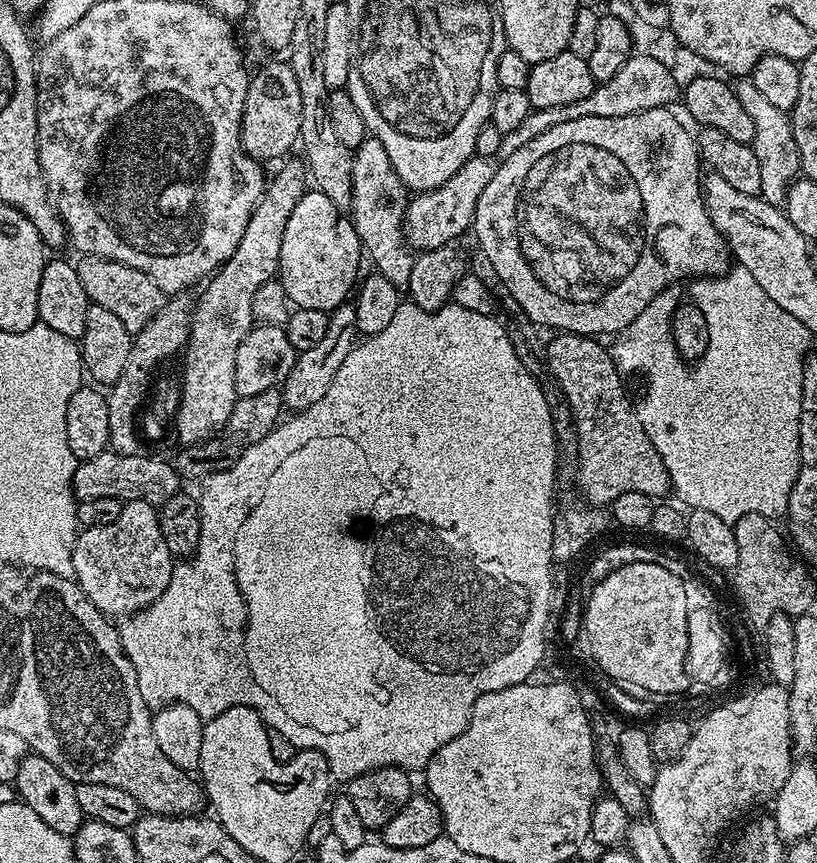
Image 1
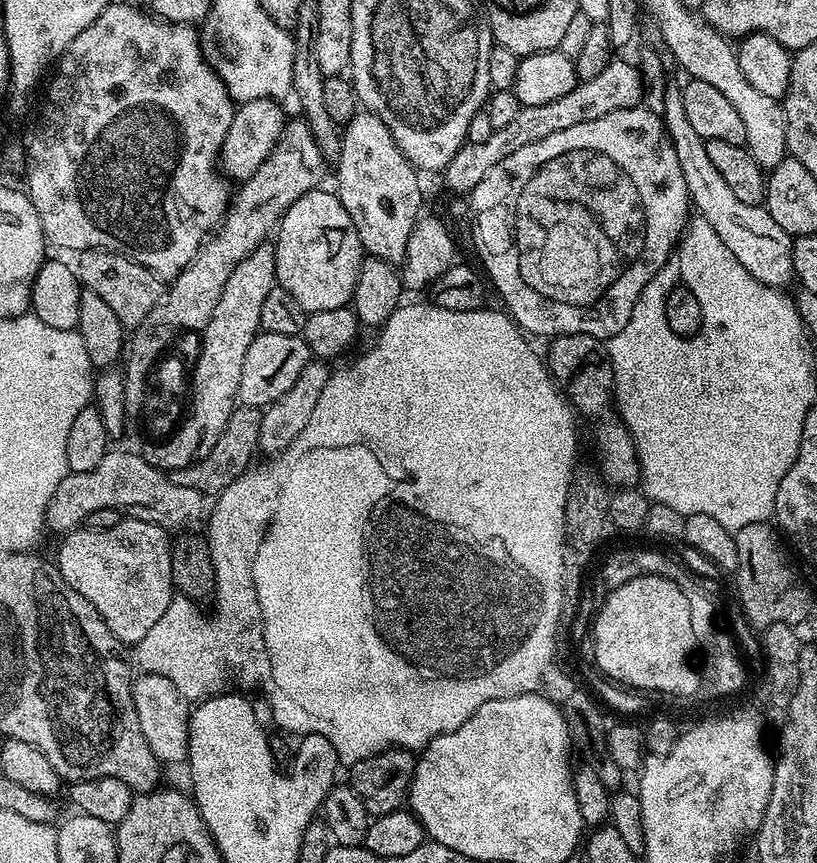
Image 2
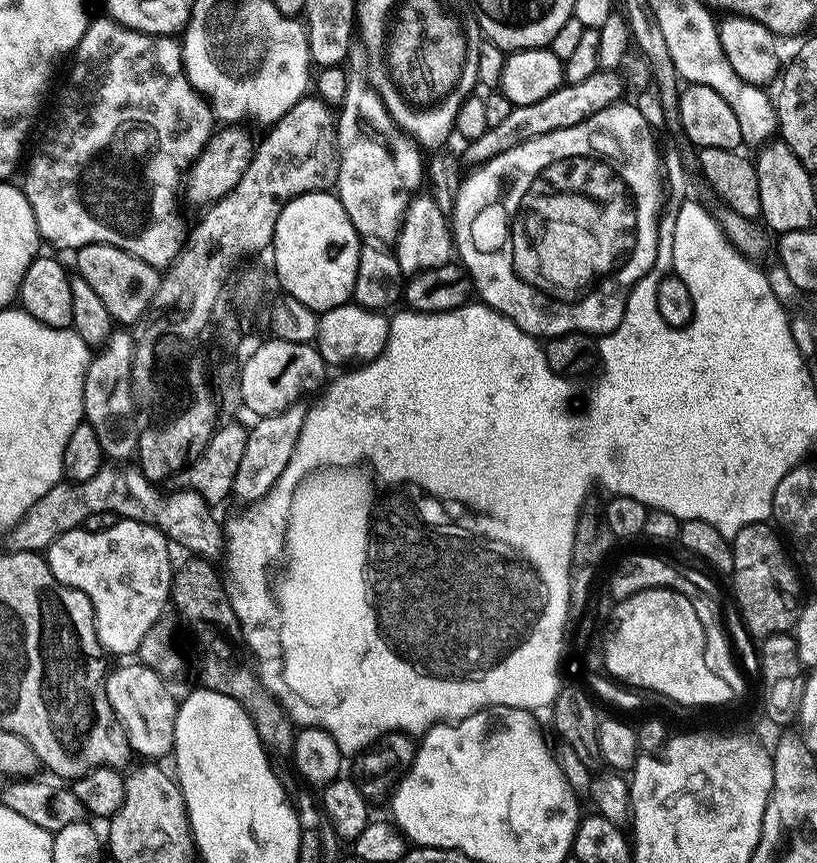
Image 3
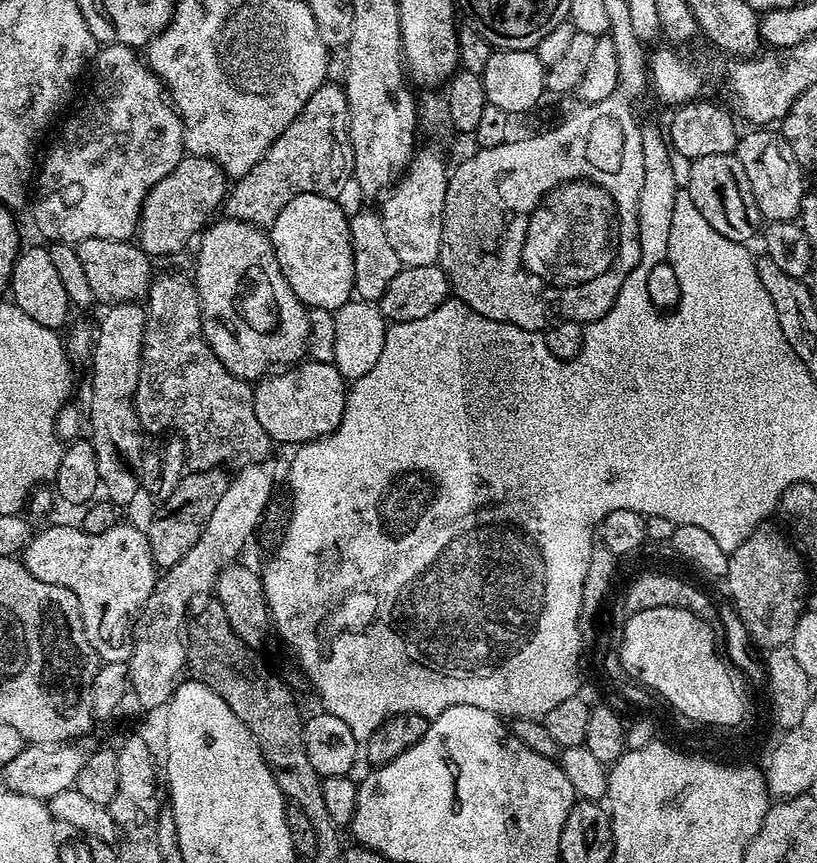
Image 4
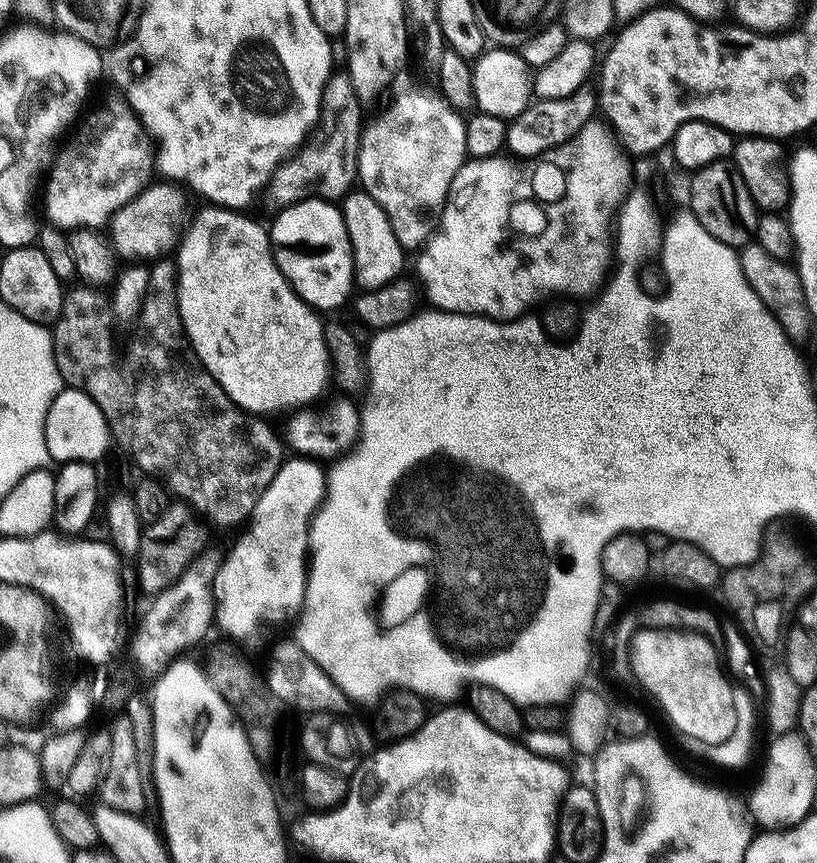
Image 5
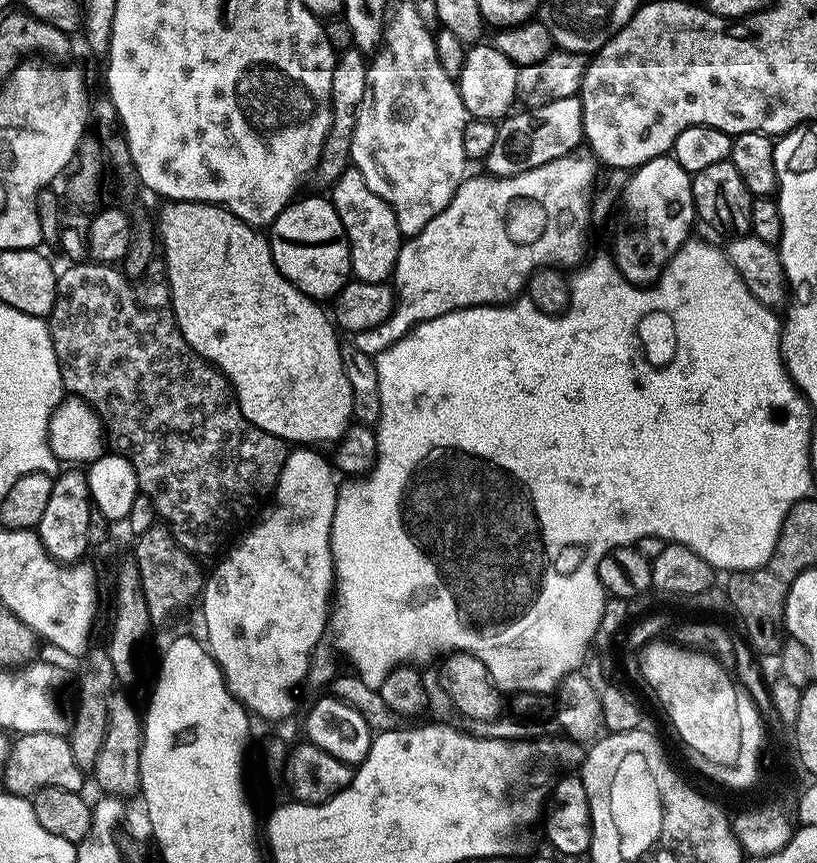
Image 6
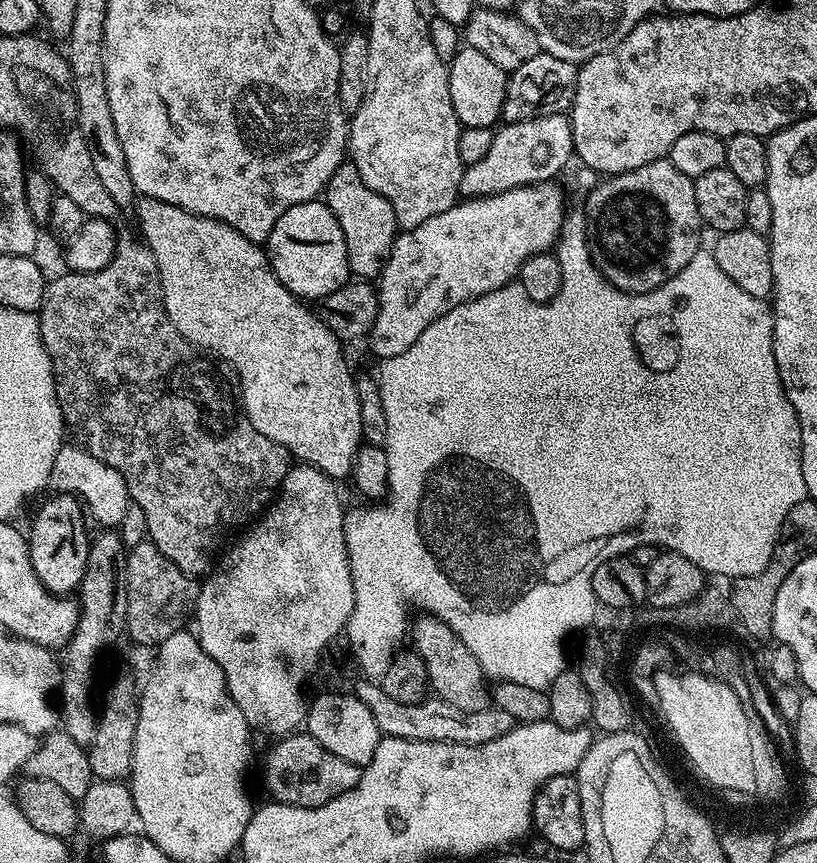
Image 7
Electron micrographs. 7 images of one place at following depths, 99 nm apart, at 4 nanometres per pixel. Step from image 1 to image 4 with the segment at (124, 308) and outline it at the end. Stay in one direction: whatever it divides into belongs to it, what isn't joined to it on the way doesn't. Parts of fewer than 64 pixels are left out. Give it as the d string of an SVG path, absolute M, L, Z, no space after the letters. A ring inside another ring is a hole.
M86 238L81 244L75 245L76 253L90 282L93 301L114 304L131 304L140 302L147 297L152 289L154 271L153 257L149 256L139 243L132 240L111 240L110 238Z

